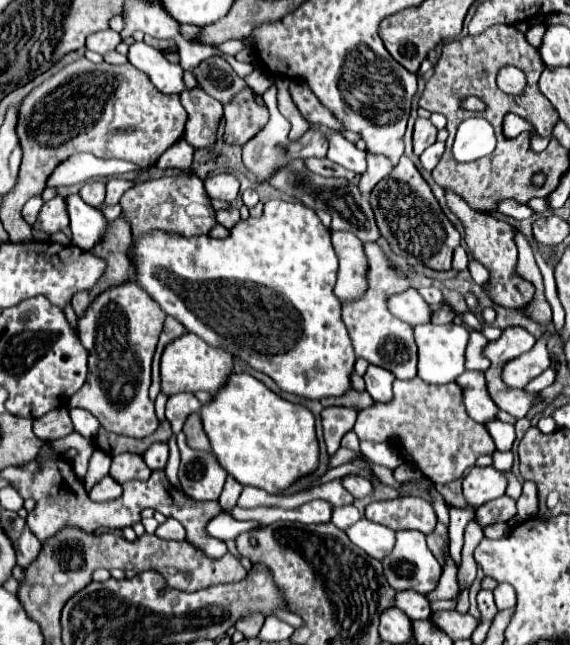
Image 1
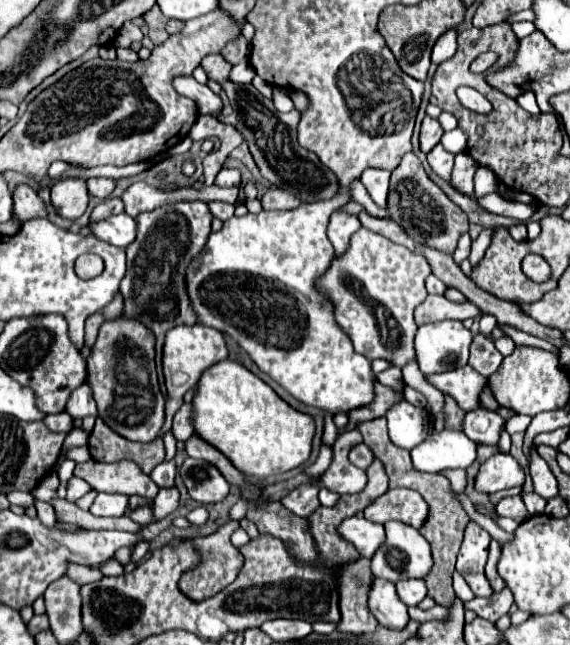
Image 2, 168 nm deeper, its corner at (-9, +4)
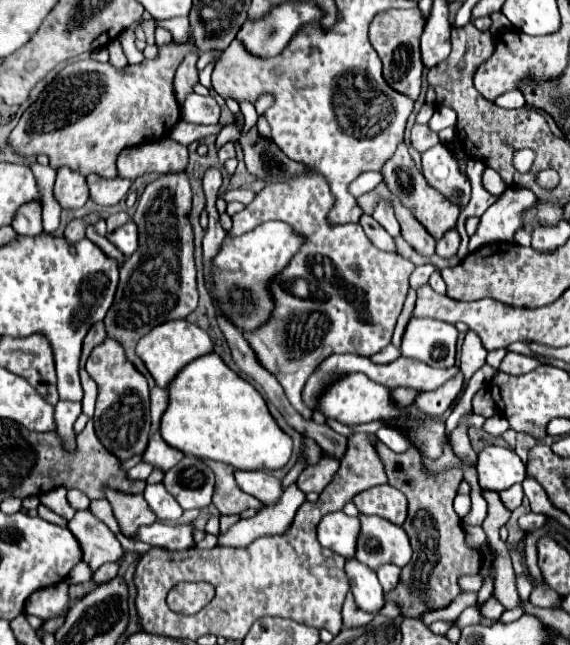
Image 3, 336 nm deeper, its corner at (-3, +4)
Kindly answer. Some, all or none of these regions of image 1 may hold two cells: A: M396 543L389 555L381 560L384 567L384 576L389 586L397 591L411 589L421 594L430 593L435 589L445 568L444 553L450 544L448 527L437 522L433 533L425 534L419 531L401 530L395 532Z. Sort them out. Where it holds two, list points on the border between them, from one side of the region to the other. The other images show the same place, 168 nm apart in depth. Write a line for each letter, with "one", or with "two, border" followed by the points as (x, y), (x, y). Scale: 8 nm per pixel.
A: two, border (426, 536), (426, 545), (443, 568)

